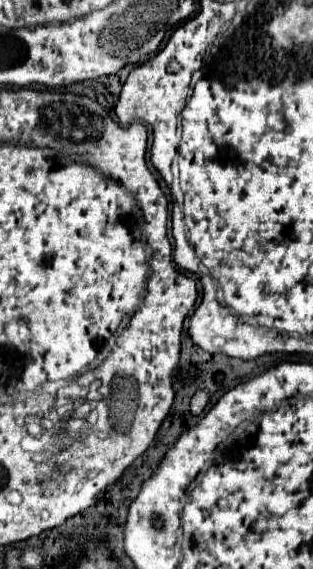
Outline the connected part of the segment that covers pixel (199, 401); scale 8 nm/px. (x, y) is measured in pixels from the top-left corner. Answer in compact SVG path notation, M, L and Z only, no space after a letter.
M204 390L196 392L194 398L192 398L192 404L190 404L190 414L192 416L198 416L206 408L206 404L208 404L208 394Z

